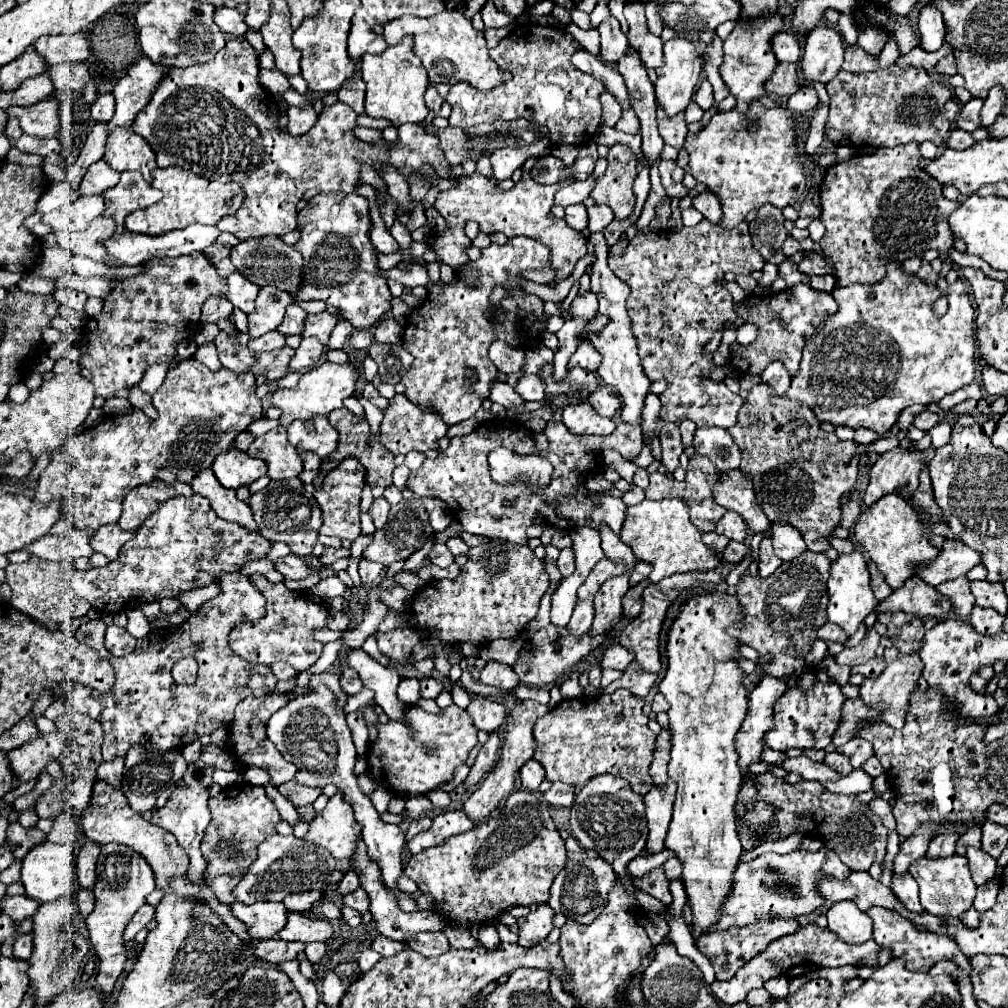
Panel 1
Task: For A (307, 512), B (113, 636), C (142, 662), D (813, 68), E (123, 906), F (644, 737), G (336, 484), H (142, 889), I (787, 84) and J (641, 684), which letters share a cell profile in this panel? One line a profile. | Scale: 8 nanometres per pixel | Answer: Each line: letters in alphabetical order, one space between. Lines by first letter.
A
B
C
D
E H
F
G
I
J

